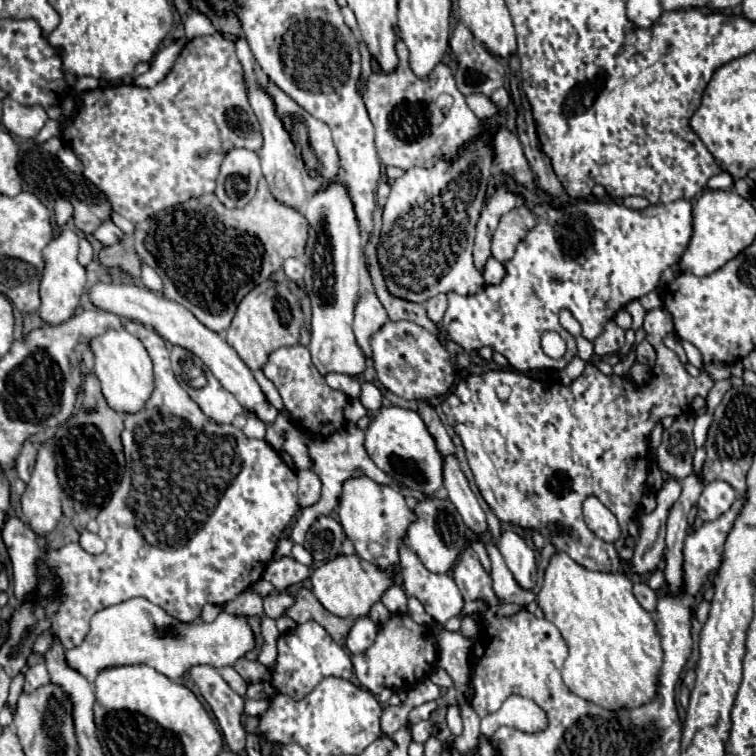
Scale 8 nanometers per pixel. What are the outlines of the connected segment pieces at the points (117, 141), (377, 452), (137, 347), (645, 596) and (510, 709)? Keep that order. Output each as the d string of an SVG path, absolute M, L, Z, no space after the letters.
M213 33L187 41L169 75L153 89L117 85L85 91L79 99L79 109L65 123L63 145L75 151L85 167L83 175L109 197L113 211L139 223L149 215L185 203L191 197L213 193L219 165L227 151L237 147L259 151L263 137L259 121L247 101L243 69L235 55L235 43L223 39L221 33Z
M395 405L383 407L367 429L365 449L375 465L393 477L399 485L411 491L421 491L425 495L435 495L439 489L443 489L443 455L439 453L435 439L427 431L417 411Z
M109 329L105 335L95 337L89 345L95 353L93 373L101 381L103 395L111 409L115 409L117 413L137 413L139 409L143 409L145 401L153 393L153 365L143 343L125 329Z
M637 581L637 583L633 585L633 595L635 595L635 599L637 599L647 611L655 611L655 605L657 605L657 593L651 591L651 587L649 587L647 583Z
M511 695L499 711L481 719L481 733L491 737L501 725L515 727L525 733L539 733L547 727L547 713L535 705L535 701L519 695Z

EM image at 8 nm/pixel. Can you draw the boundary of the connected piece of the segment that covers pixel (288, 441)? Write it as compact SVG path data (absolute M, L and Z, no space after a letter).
M291 429L283 435L283 449L293 457L295 465L299 469L311 469L311 459L307 455L307 445L301 437L301 431L297 429Z

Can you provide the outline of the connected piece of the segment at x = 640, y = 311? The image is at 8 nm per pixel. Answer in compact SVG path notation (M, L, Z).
M631 301L625 305L625 311L631 315L633 319L633 329L639 329L641 323L643 323L643 317L645 317L645 309L641 307L639 301Z

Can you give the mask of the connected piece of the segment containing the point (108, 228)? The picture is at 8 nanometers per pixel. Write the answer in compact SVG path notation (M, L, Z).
M105 221L93 235L103 245L115 245L115 243L119 243L125 237L125 233L115 223L111 223L111 221Z

